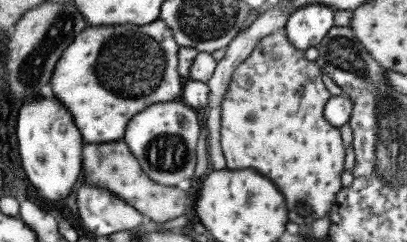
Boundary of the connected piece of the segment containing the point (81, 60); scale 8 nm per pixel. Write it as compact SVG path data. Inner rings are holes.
M159 19L141 26L124 25L124 29L122 25L88 27L78 33L62 50L49 83L53 97L72 116L82 143L116 141L134 113L148 105L179 99L183 79L177 72L178 48L170 28Z

